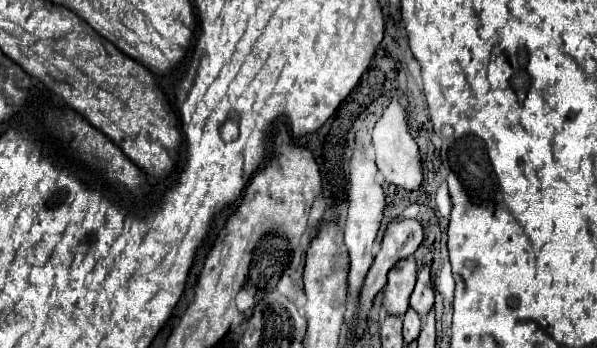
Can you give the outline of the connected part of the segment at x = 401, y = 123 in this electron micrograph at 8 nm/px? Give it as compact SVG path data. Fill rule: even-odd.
M394 98L390 106L384 110L382 118L376 122L372 132L372 144L376 150L376 166L382 172L388 184L400 186L404 190L416 190L422 184L422 166L420 166L420 152L414 138L408 134L408 116L406 108L400 98Z

